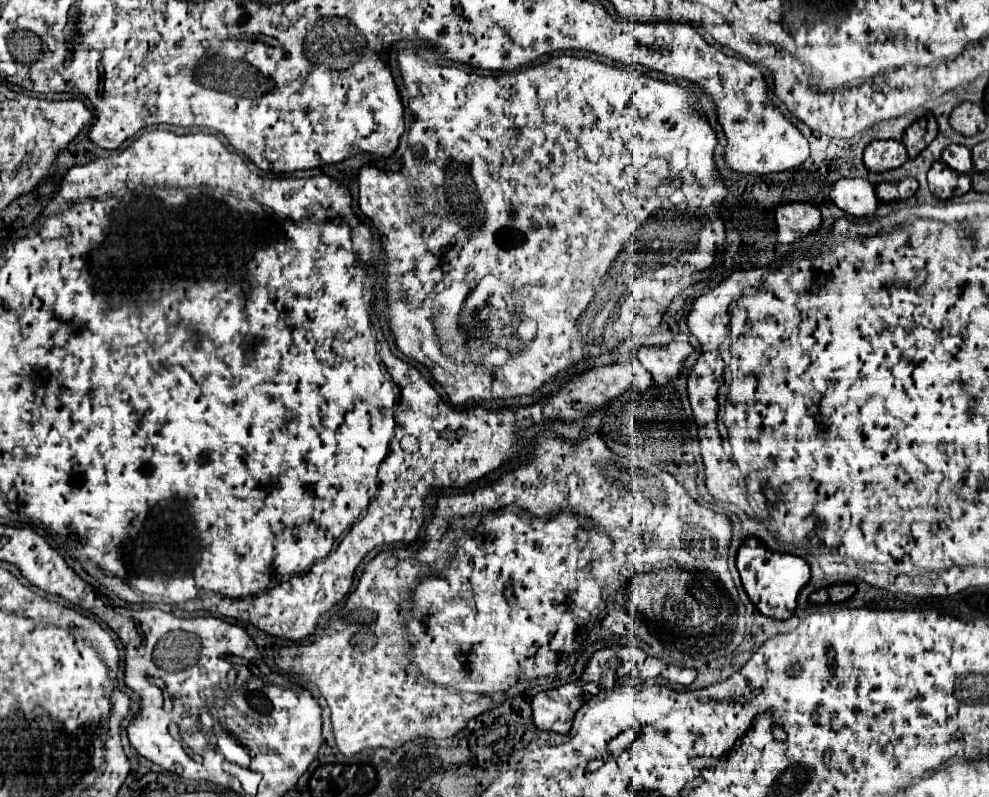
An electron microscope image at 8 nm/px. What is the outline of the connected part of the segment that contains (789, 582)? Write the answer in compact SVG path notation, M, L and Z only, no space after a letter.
M748 537L742 547L736 553L736 567L742 577L742 585L750 597L750 601L756 605L756 609L770 617L770 619L790 619L796 609L796 597L800 589L810 581L810 565L796 557L786 553L776 553L766 549L760 541L754 537Z

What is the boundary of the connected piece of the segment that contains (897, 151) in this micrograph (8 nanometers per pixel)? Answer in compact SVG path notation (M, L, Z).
M892 139L872 141L864 149L864 165L872 173L882 173L882 171L888 171L888 169L896 169L906 159L908 159L906 147L902 147L902 143L892 141Z

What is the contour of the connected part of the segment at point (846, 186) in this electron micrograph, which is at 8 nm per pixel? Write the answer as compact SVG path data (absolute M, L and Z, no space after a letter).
M838 179L838 183L830 187L830 199L836 207L854 217L872 215L878 207L878 197L868 179Z

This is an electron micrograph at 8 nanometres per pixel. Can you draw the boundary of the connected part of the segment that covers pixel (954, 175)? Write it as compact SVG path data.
M942 161L930 167L928 185L938 199L952 199L972 189L970 175L958 175L958 171L950 171L950 167L946 167L946 163Z

